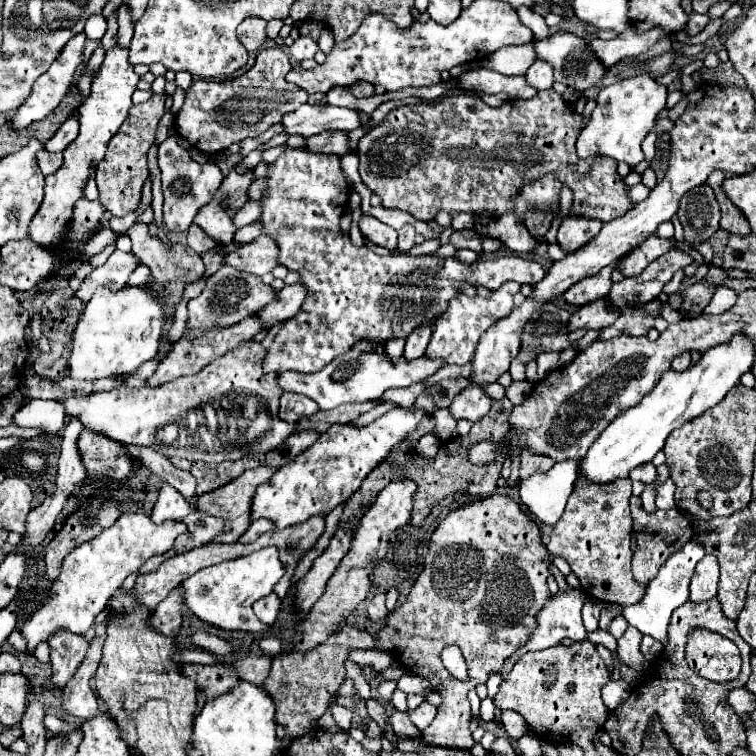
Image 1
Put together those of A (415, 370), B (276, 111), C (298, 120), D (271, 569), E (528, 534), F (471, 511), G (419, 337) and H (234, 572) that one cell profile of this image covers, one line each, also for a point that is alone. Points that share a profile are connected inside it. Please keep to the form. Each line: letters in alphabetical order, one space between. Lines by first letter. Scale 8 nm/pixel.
A
B
C
D H
E F
G

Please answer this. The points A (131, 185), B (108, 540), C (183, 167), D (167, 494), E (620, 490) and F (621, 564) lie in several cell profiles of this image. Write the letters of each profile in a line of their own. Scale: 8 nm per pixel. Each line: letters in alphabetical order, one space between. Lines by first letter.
A
B
C
D
E F

